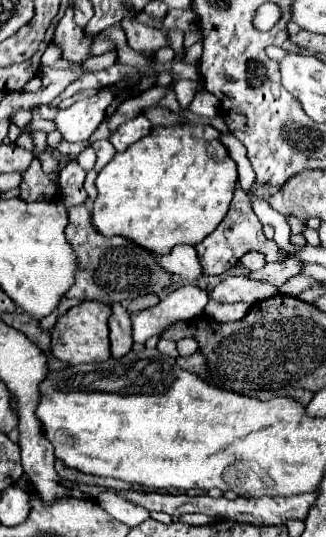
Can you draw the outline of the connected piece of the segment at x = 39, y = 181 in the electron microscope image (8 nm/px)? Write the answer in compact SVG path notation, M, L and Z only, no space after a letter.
M35 157L31 165L21 173L23 181L19 185L19 199L25 201L51 201L57 197L57 175L45 173L41 161Z

